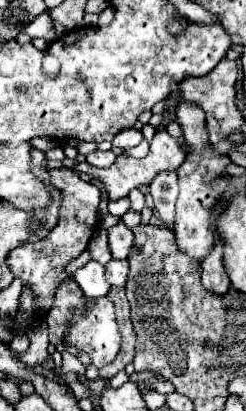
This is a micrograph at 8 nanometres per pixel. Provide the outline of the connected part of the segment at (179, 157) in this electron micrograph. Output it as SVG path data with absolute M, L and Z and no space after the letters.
M157 130L155 138L151 140L151 150L149 150L149 154L147 154L143 160L135 160L135 158L131 158L131 156L117 156L115 164L109 166L109 168L95 168L95 166L91 166L91 164L87 164L87 162L81 162L81 164L77 162L73 170L75 170L75 172L91 174L93 178L101 180L101 184L107 188L109 198L111 198L111 200L119 200L119 198L127 196L129 190L133 190L133 188L149 186L151 180L153 180L159 172L163 172L163 170L177 170L181 164L183 164L183 150L179 148L177 140L171 138L165 130Z

